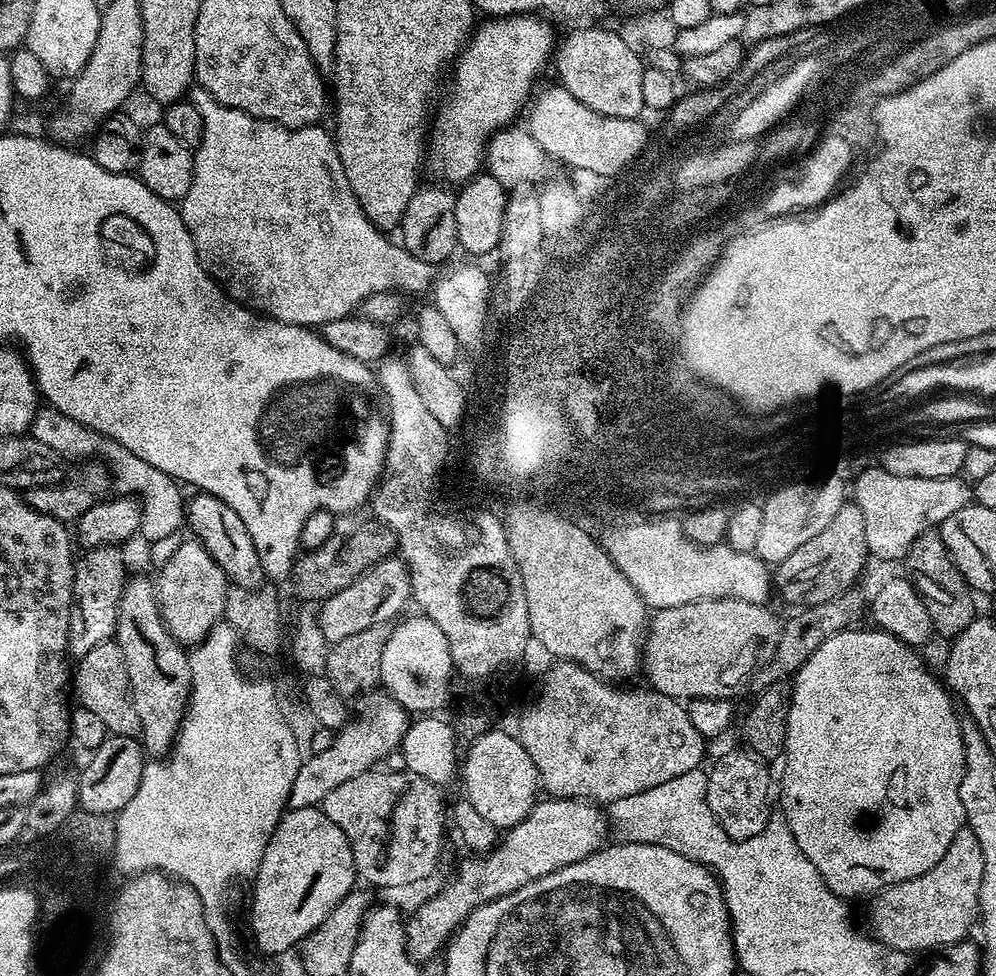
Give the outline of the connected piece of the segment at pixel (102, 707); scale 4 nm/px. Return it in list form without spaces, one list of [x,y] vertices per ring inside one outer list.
[[[115,639],[102,642],[102,646],[94,646],[90,654],[79,657],[74,668],[74,684],[76,680],[76,696],[79,707],[99,714],[102,722],[106,722],[109,733],[113,736],[136,736],[140,730],[138,710],[134,710],[132,691],[128,689],[128,675],[122,658],[122,650]]]

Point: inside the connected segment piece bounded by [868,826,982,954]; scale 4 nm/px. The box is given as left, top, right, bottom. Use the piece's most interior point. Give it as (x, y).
(938, 908)

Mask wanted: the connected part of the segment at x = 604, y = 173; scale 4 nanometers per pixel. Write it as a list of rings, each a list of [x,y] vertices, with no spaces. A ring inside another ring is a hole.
[[[562,86],[541,87],[526,108],[526,130],[538,142],[545,157],[561,160],[580,172],[593,172],[598,178],[618,177],[644,151],[650,135],[639,119],[610,118],[582,106],[570,90]]]

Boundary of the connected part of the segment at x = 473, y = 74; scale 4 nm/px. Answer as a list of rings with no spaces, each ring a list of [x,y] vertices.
[[[536,14],[497,16],[483,22],[475,25],[467,44],[454,61],[456,73],[452,76],[452,93],[444,105],[443,103],[439,105],[440,113],[438,108],[430,124],[430,135],[426,140],[427,167],[432,167],[433,174],[440,179],[437,181],[447,182],[452,186],[463,185],[481,171],[486,160],[488,137],[493,132],[499,132],[501,128],[509,127],[515,121],[512,119],[519,112],[521,115],[525,111],[537,87],[536,76],[543,74],[547,64],[549,67],[558,44],[558,36],[552,33],[552,28],[548,25],[551,23]]]

